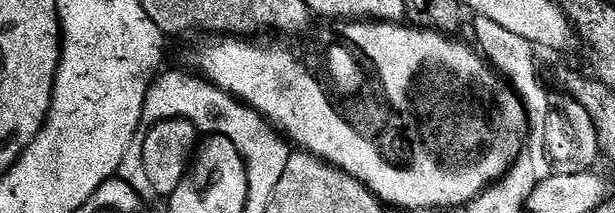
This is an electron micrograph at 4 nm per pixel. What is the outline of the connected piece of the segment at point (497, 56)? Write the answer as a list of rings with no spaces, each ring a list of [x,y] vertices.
[[[475,16],[474,35],[475,42],[482,55],[498,72],[506,78],[515,89],[515,93],[525,107],[526,117],[529,119],[530,131],[527,133],[526,152],[530,155],[538,182],[550,178],[554,174],[553,165],[547,155],[547,121],[550,114],[550,93],[547,92],[538,73],[536,65],[535,46],[530,41],[515,35],[512,31],[488,19]]]

